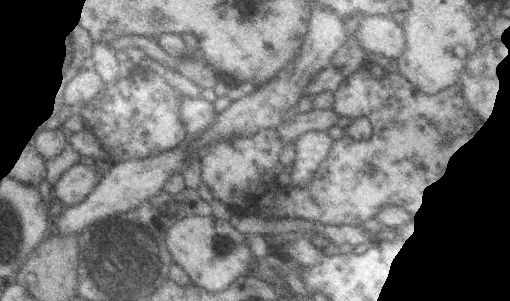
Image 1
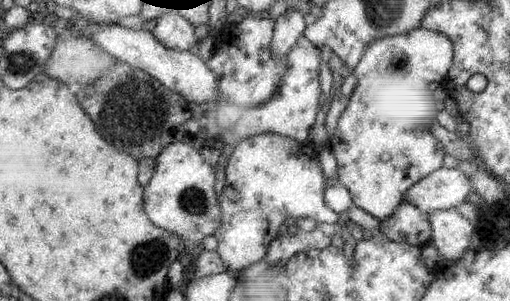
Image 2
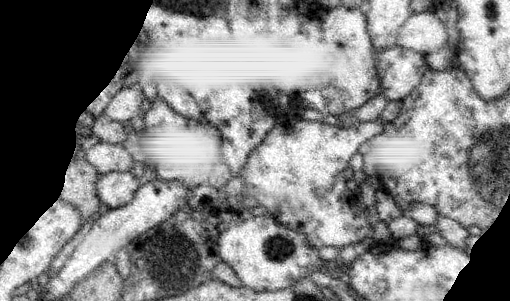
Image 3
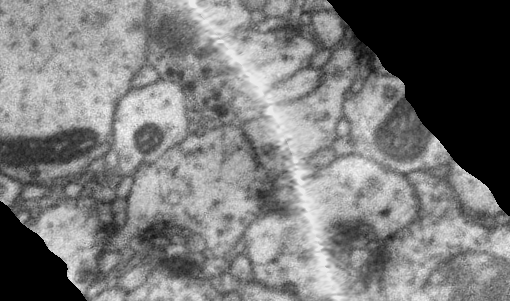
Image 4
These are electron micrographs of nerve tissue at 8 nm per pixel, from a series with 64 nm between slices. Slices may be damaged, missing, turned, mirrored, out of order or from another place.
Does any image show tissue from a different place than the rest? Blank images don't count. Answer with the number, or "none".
none

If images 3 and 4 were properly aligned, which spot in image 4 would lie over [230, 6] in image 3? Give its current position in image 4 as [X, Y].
[382, 164]

